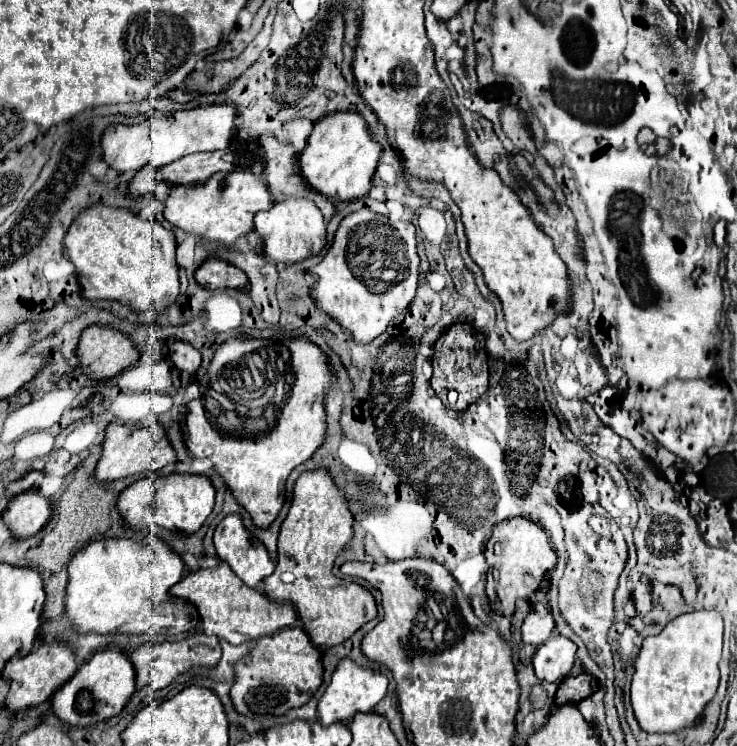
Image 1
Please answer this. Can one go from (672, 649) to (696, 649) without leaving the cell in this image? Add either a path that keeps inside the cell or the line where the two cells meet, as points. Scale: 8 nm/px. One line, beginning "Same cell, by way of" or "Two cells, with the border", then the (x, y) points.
Same cell, by way of (685, 645)

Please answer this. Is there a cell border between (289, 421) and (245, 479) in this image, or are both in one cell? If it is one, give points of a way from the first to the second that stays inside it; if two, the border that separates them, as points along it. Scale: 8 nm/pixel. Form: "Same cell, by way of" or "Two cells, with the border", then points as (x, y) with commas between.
Same cell, by way of (261, 465)

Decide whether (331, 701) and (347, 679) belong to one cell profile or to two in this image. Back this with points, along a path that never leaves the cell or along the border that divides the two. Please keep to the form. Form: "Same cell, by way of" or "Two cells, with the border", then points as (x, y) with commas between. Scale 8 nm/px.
Same cell, by way of (336, 697)

